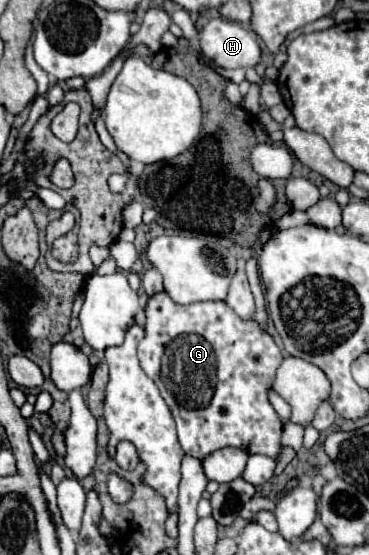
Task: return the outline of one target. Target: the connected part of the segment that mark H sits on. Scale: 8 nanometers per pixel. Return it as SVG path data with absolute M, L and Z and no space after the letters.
M223 17L211 19L201 29L201 49L219 67L255 67L261 59L259 43L253 33L239 23L231 23Z

